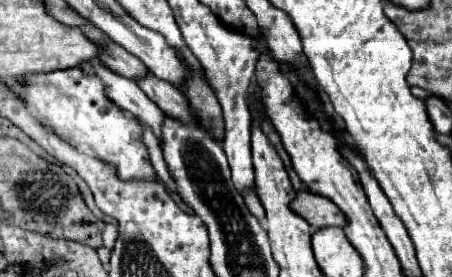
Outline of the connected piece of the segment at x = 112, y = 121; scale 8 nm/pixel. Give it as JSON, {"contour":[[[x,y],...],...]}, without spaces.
{"contour":[[[77,67],[37,73],[23,85],[21,99],[73,147],[91,149],[99,159],[117,165],[117,175],[121,175],[123,181],[157,181],[145,145],[133,139],[133,133],[141,133],[141,121],[137,117],[125,117],[121,109],[109,105],[109,101],[105,101],[105,89],[101,89],[101,81],[97,81],[97,77],[83,77]]]}

